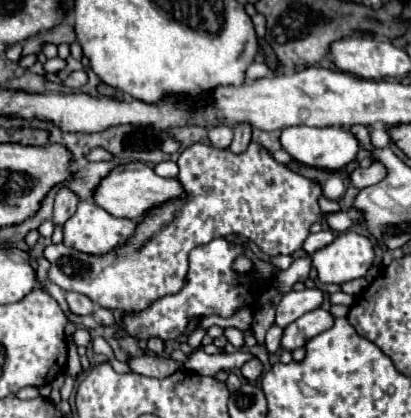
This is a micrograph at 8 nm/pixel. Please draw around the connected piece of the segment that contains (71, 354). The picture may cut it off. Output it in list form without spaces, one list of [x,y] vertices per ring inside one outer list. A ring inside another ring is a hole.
[[[68,344],[68,366],[66,366],[66,372],[72,374],[74,378],[78,374],[82,374],[82,368],[80,368],[80,358],[78,358],[77,347],[74,344]]]

